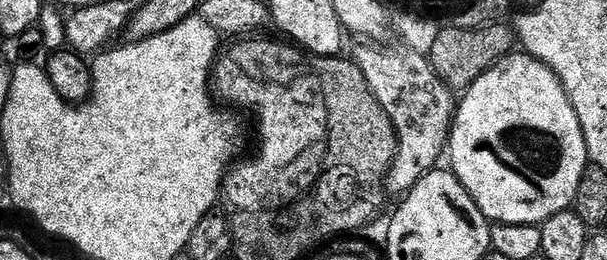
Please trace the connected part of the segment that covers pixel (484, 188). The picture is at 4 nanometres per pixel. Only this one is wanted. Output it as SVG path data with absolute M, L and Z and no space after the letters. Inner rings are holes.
M524 53L506 55L487 73L480 75L460 96L449 133L447 159L448 162L453 162L451 164L453 174L457 176L463 189L467 189L467 193L490 224L506 223L519 227L545 225L574 206L578 185L583 181L583 177L579 177L578 181L577 171L573 171L573 177L569 179L571 155L565 151L561 159L567 173L563 177L563 183L561 179L553 179L555 175L551 175L551 179L545 181L547 183L545 189L537 191L531 185L521 185L521 181L505 179L509 173L503 167L499 169L499 165L489 165L487 155L479 155L475 149L487 149L489 145L487 141L495 141L505 129L517 125L537 127L555 135L561 143L561 149L569 149L569 141L575 143L579 135L579 149L581 149L579 173L584 173L590 166L587 141L583 137L579 117L563 85L558 81L557 74L538 59L532 59L530 55Z

